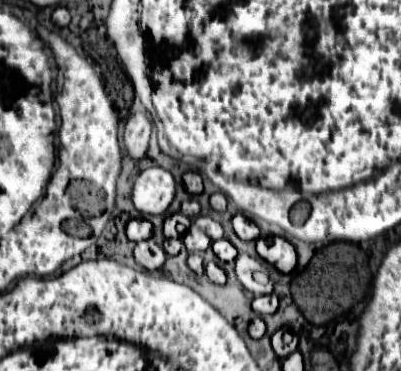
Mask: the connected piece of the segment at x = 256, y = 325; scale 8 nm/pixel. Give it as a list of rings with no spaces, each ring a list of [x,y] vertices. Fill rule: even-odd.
[[[256,317],[249,324],[248,333],[253,339],[258,340],[262,338],[265,332],[266,324],[260,317]]]

